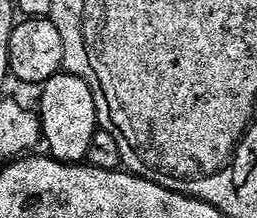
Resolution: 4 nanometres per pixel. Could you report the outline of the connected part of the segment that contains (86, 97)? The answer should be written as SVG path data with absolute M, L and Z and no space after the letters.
M59 74L47 80L41 85L42 92L42 112L40 119L42 121L42 140L47 144L49 155L53 159L62 161L63 164L81 165L82 160L90 152L90 147L94 144L94 131L100 128L100 104L95 99L95 91L90 88L88 82L69 74Z

